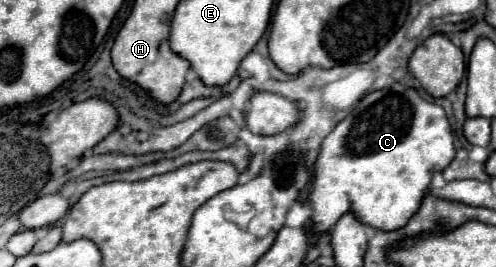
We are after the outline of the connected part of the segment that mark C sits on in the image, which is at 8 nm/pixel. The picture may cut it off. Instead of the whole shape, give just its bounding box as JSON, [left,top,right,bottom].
[309,88,453,234]

